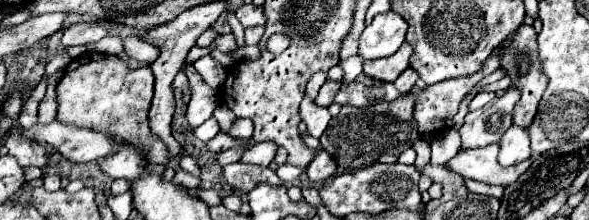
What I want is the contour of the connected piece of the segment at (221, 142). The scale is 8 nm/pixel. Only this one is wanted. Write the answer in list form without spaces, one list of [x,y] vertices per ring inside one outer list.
[[[218,132],[208,144],[206,144],[206,148],[208,148],[208,152],[222,152],[222,150],[228,150],[228,148],[232,148],[232,146],[236,146],[236,144],[248,144],[250,140],[234,140],[232,136],[228,136],[226,132]]]

